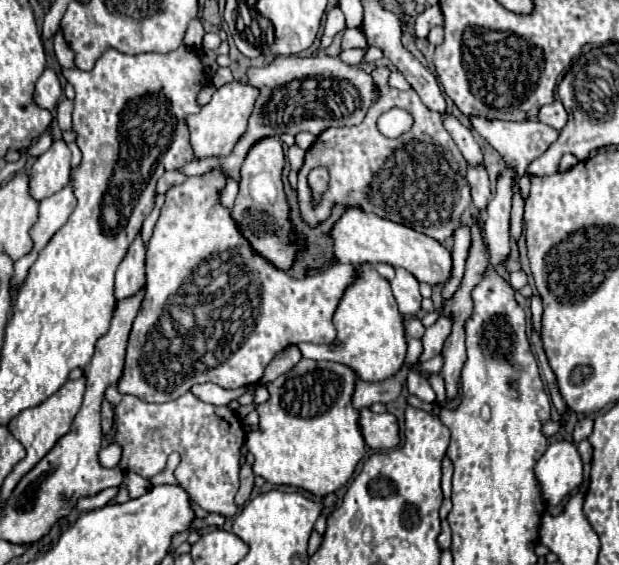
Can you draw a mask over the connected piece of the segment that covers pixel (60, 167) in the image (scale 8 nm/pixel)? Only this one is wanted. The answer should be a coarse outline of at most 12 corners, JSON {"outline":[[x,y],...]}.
{"outline":[[53,141],[31,171],[41,201],[69,183],[71,151]]}

